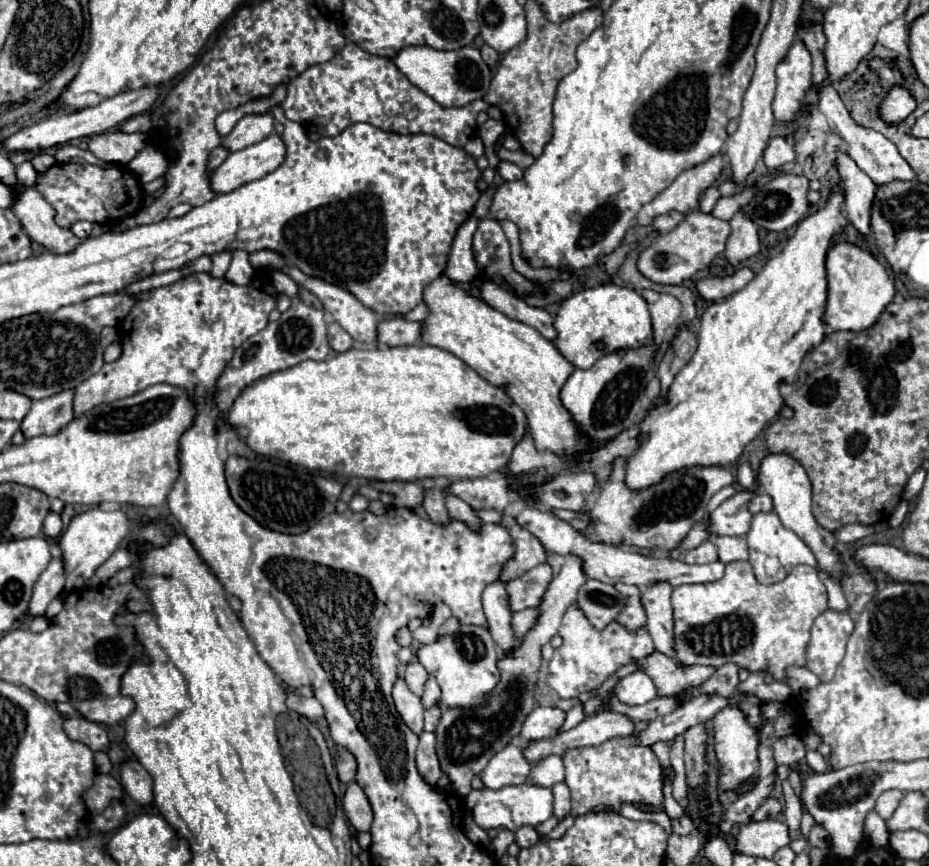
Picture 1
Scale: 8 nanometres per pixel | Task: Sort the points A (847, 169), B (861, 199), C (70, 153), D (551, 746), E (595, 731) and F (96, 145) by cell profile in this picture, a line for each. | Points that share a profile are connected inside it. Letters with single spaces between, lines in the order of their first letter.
A B
C
D E
F

